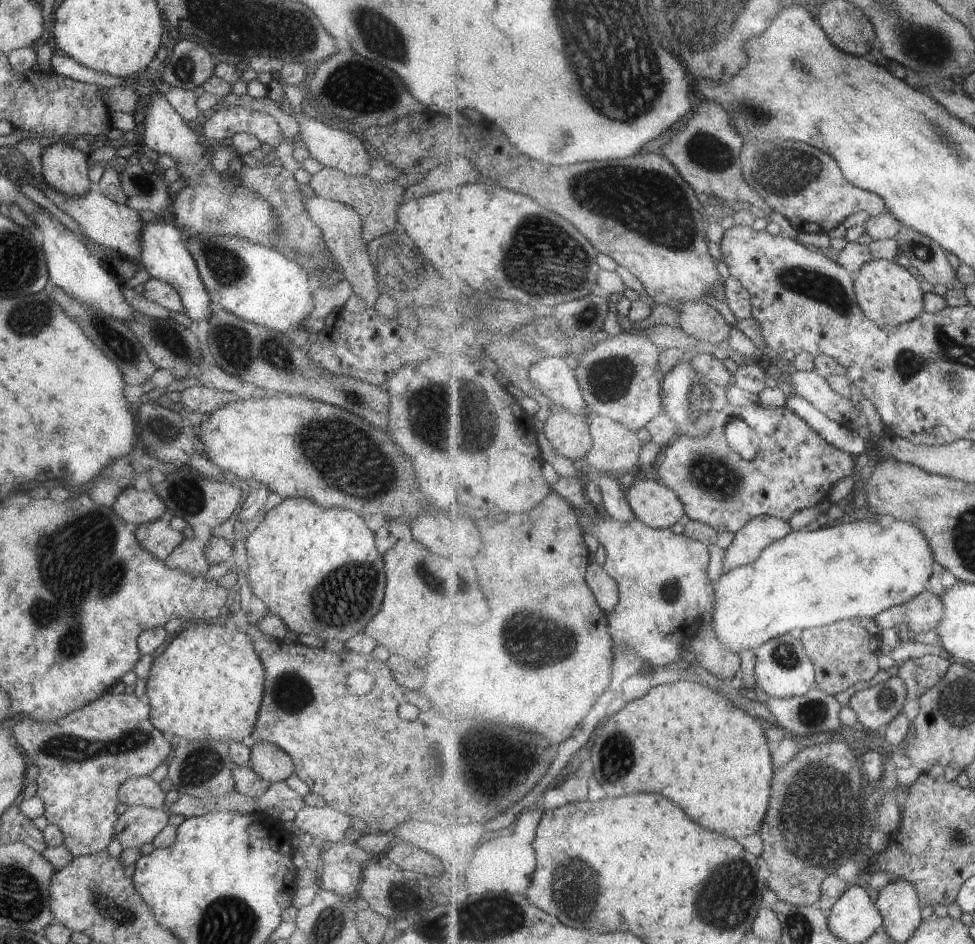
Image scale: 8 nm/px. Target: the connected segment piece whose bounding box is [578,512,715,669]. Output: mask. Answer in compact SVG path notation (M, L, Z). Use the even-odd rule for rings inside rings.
M578 512L578 521L584 532L594 536L605 548L603 567L619 587L619 604L609 615L615 658L635 652L645 666L653 669L676 666L681 630L691 630L699 612L714 612L715 595L708 575L710 550L707 544L685 534L675 534L673 530L651 528L637 518L624 523Z

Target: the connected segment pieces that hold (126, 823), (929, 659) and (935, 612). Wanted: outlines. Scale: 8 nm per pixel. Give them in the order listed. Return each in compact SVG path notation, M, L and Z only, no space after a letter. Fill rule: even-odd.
M139 805L127 807L115 819L112 839L117 840L123 849L139 849L167 825L169 813L162 808L150 809Z
M927 655L898 666L897 676L904 680L908 693L919 698L938 686L951 665L952 662L942 656Z
M931 592L920 594L919 598L914 598L909 604L905 604L905 607L907 610L903 624L908 628L910 635L917 632L927 632L927 630L933 630L933 628L936 630L944 619L944 602L938 596L931 594Z

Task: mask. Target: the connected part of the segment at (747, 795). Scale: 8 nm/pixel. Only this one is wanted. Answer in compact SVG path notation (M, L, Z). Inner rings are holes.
M679 680L653 687L645 698L629 701L619 712L597 722L592 740L591 761L595 766L595 778L609 796L659 792L669 800L675 800L675 804L679 804L697 824L723 836L747 838L760 834L776 776L765 730L755 718L731 704L717 690Z

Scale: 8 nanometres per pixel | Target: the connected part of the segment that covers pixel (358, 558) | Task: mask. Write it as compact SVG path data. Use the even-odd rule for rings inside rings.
M297 497L282 499L279 504L265 512L263 516L259 525L244 540L246 550L245 566L247 567L247 578L251 582L252 595L259 598L261 602L264 602L269 612L275 613L281 618L290 635L313 635L319 638L319 640L323 640L323 642L331 640L331 638L343 642L343 640L349 639L349 636L357 634L371 620L371 616L375 616L375 612L379 610L381 598L383 598L383 586L385 586L383 558L373 548L373 533L367 528L362 517L349 509L335 507L322 509L306 498L300 499Z

